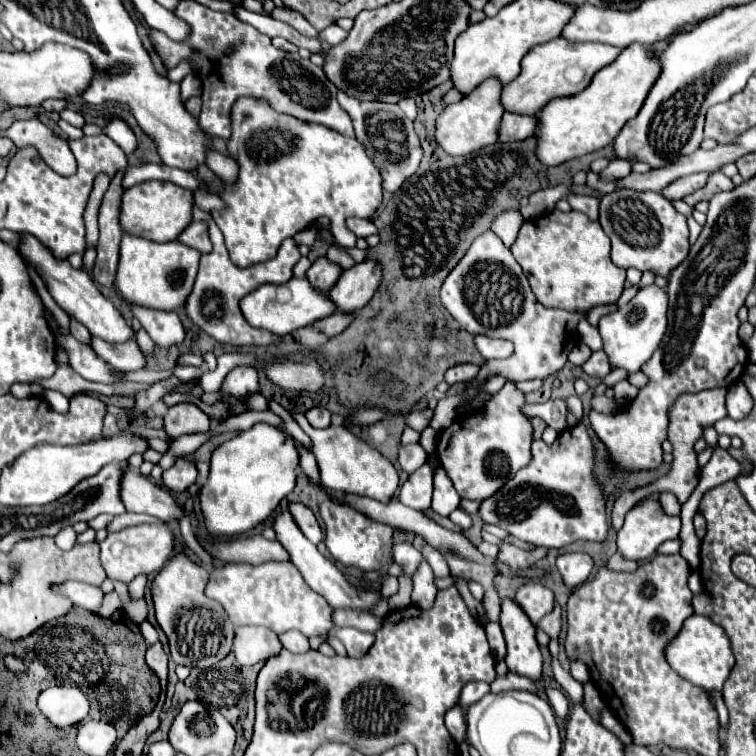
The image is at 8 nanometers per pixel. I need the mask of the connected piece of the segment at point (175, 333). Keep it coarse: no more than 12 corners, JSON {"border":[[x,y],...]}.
{"border":[[139,306],[131,312],[157,346],[185,340],[177,312]]}

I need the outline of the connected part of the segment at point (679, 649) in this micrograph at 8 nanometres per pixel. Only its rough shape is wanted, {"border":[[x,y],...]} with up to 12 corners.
{"border":[[689,616],[665,660],[691,684],[721,690],[735,658],[721,626]]}

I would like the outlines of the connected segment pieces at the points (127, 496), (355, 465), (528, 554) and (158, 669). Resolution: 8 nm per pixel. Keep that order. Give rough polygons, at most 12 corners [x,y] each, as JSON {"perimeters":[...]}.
{"perimeters":[[[131,470],[123,472],[127,512],[163,522],[181,520],[169,490]],[[345,426],[311,428],[323,486],[387,502],[397,470]],[[503,542],[497,558],[513,568],[533,566],[545,548],[521,550]],[[159,642],[149,646],[145,660],[159,678],[167,678],[167,656]]]}

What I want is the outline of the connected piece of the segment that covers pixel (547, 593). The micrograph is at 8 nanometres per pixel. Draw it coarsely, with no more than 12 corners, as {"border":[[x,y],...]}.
{"border":[[523,584],[515,600],[537,624],[555,606],[553,592]]}

